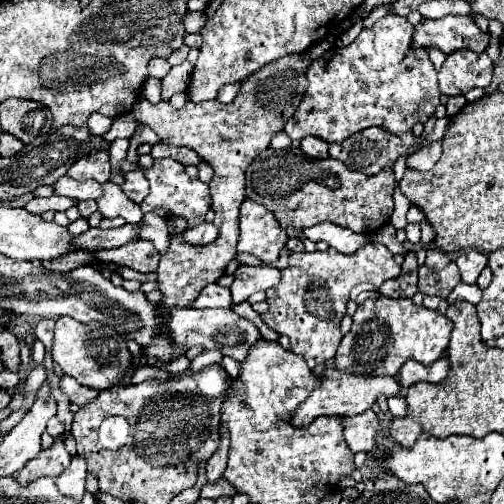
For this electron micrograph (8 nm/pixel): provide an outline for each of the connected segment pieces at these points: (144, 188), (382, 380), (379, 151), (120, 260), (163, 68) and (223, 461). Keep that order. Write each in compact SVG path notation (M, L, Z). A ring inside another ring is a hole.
M131 171L131 173L125 173L123 175L123 185L121 185L121 191L133 201L133 203L141 203L147 193L149 193L149 183L145 179L145 175L141 171Z
M335 359L325 361L325 369L321 375L321 387L317 387L317 391L313 391L309 395L309 399L305 399L305 403L301 403L301 407L297 407L297 411L293 413L291 421L297 427L307 427L313 419L321 417L321 415L341 415L341 417L353 417L359 415L367 409L371 409L371 405L375 403L375 399L379 395L391 397L391 395L399 395L401 389L397 385L395 377L359 377L359 375L349 375L345 371L337 371L335 367Z
M443 117L443 119L437 119L433 131L429 133L429 137L415 137L411 131L405 133L405 135L393 135L389 131L385 131L383 127L367 127L365 131L359 131L355 135L351 135L349 139L345 139L343 143L337 143L337 145L331 145L329 147L329 155L333 159L339 159L343 161L349 169L353 171L361 171L365 175L377 175L383 167L393 167L395 161L403 155L409 155L411 151L415 149L421 149L421 147L427 147L435 141L441 141L445 131L447 131L447 125L449 125L449 119Z
M133 241L133 243L125 243L117 249L101 249L93 253L93 259L97 259L97 263L115 263L115 265L125 265L131 267L139 273L153 273L157 271L159 265L159 253L153 247L151 241Z
M151 59L149 61L149 75L151 77L159 77L159 79L163 79L167 73L169 73L169 69L171 69L171 65L167 63L167 59Z
M229 431L221 433L221 443L219 443L219 451L211 455L211 459L207 461L207 477L209 481L215 481L223 475L225 467L227 467L227 449L229 449Z

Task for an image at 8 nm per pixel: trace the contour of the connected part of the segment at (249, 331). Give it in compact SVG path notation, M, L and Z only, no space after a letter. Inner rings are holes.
M173 309L165 327L171 333L173 347L189 349L193 345L205 345L205 349L219 349L223 355L229 355L239 363L245 361L249 347L253 347L257 339L263 339L257 325L245 317L239 317L233 309Z

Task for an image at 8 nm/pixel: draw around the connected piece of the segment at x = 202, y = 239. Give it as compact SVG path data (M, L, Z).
M207 221L193 227L193 229L185 229L185 233L183 233L185 241L191 245L209 245L217 239L217 235L219 235L217 227L213 223L207 223Z

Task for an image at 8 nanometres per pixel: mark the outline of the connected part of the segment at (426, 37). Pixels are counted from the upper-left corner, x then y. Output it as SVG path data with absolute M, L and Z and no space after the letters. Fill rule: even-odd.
M447 15L435 21L423 21L413 31L413 47L437 47L445 55L459 49L483 53L489 45L489 35L481 33L471 15Z

